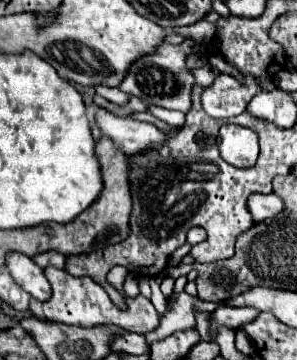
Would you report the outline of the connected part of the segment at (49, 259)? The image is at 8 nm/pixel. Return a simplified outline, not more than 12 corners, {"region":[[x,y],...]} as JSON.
{"region":[[47,251],[33,261],[45,269],[49,265],[63,269],[65,255],[57,251]]}

